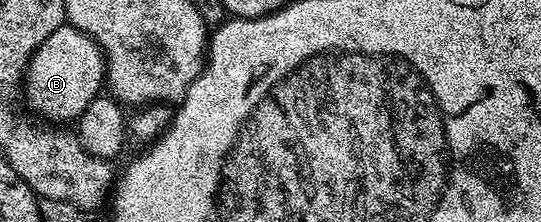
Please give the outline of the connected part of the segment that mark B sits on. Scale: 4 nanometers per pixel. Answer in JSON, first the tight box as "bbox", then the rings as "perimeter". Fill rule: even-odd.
{"bbox":[24,24,106,124],"perimeter":[[[63,24],[48,36],[48,40],[44,40],[44,44],[40,44],[32,56],[24,79],[24,102],[47,123],[70,124],[81,116],[94,98],[103,93],[105,80],[106,57],[96,40],[72,25]]]}

